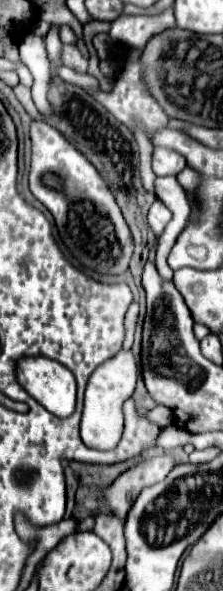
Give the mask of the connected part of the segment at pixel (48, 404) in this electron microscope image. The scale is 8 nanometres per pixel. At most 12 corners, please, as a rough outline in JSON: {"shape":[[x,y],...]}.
{"shape":[[23,359],[19,383],[49,413],[75,413],[75,377]]}

